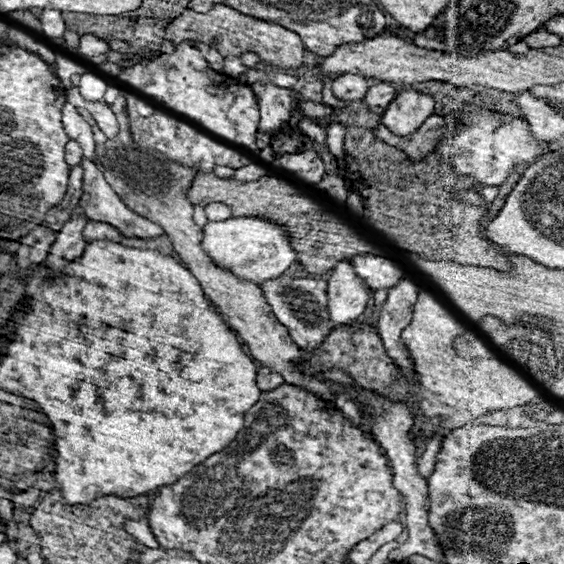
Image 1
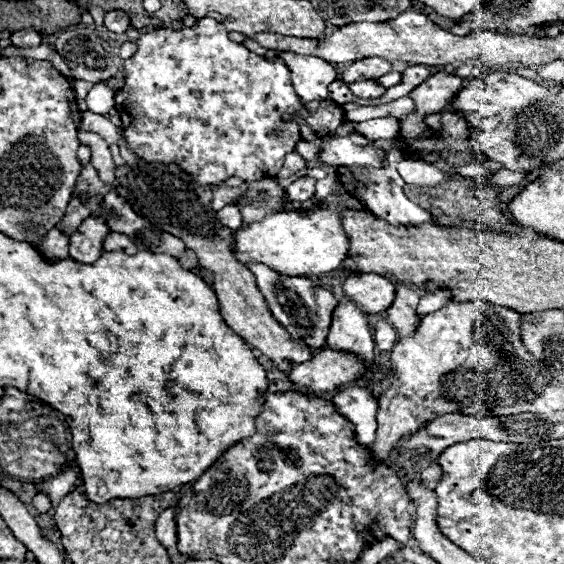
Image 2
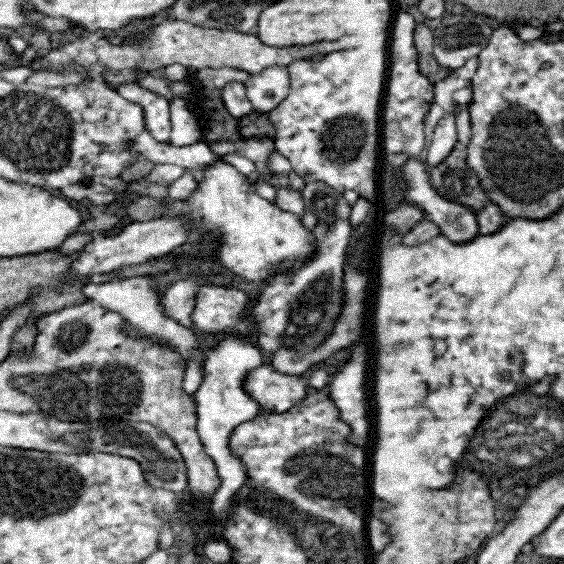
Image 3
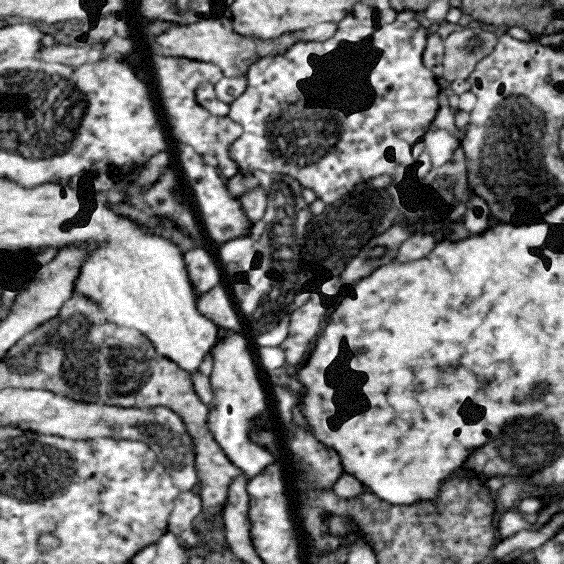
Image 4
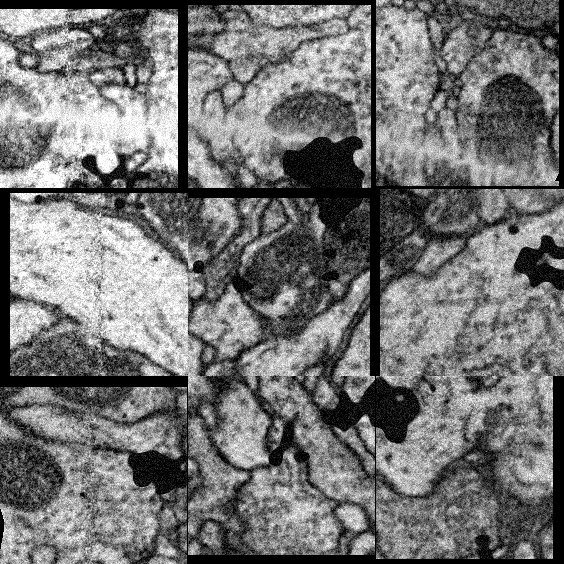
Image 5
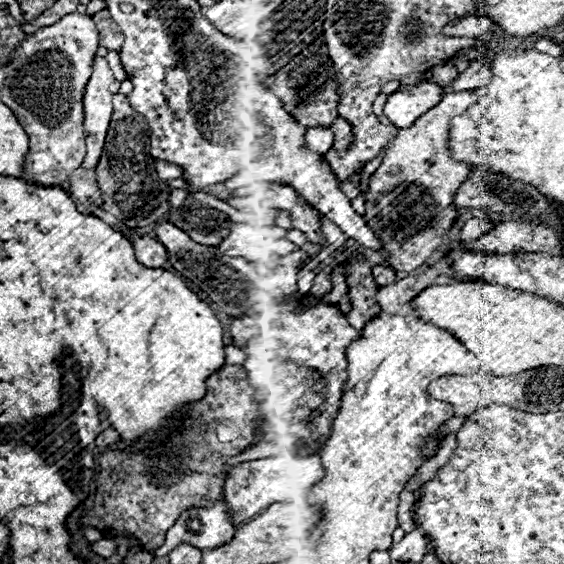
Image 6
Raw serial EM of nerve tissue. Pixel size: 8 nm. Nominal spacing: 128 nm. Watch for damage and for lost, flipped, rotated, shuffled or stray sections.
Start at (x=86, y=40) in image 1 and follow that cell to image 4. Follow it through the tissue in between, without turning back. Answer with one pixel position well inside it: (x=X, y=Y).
(x=437, y=11)

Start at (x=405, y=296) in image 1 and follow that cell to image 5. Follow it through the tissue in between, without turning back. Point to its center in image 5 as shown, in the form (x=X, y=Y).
(x=192, y=283)

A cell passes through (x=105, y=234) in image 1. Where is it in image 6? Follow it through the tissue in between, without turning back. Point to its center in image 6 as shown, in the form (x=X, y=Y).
(x=149, y=252)

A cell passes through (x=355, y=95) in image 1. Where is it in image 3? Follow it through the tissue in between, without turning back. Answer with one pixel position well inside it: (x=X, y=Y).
(x=235, y=99)

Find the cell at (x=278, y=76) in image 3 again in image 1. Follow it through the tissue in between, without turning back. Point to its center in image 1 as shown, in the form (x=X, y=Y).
(x=274, y=106)

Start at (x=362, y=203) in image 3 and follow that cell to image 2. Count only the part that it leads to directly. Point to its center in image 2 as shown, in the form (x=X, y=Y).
(x=230, y=216)

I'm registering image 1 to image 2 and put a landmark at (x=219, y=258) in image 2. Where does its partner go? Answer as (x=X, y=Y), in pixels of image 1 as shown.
(x=205, y=252)

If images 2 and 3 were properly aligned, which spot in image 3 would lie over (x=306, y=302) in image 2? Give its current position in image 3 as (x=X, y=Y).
(x=279, y=313)

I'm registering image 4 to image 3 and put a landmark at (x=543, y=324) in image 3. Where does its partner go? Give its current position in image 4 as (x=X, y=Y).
(x=543, y=336)

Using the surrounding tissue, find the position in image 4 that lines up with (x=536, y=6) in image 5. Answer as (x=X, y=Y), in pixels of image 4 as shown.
(x=542, y=11)

